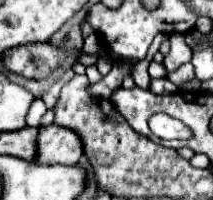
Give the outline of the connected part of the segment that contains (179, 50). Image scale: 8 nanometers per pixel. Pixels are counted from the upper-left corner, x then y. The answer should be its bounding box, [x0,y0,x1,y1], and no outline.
[163,33,191,71]

